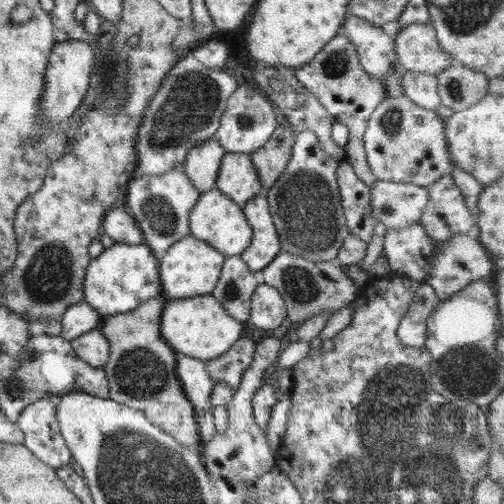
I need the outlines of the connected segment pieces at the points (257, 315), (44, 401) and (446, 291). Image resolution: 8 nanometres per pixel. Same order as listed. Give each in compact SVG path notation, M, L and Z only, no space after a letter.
M266 283L257 284L251 298L250 322L262 330L274 330L287 317L279 292Z
M43 394L39 400L26 406L20 413L18 420L15 422L24 435L24 446L30 449L36 458L45 462L48 466L55 469L68 465L72 460L72 453L66 447L66 442L60 432L60 425L57 419L56 400L52 396Z
M465 231L452 234L452 237L437 249L439 253L432 257L429 273L424 282L435 290L435 296L442 301L462 293L471 282L482 280L493 274L499 265L492 254L485 250L483 244L467 236Z

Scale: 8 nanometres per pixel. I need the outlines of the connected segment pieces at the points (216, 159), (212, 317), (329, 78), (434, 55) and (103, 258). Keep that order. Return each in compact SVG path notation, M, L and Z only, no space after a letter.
M214 137L190 148L183 170L198 193L204 194L214 189L222 157L226 153Z
M212 294L170 302L164 306L161 314L161 335L175 352L188 354L205 362L230 350L240 338L243 328L242 322L226 313L226 309L212 297Z
M338 34L310 62L300 68L293 68L293 71L298 82L316 95L318 102L330 113L333 120L346 126L349 139L344 148L344 160L352 166L356 177L372 188L372 184L376 184L378 179L367 164L363 134L371 114L386 97L385 86L363 69L350 39Z
M431 23L409 24L395 37L395 53L402 70L439 75L455 63L451 54L441 49Z
M116 243L91 258L83 286L84 302L104 318L130 313L144 302L162 294L158 258L143 243L130 245Z

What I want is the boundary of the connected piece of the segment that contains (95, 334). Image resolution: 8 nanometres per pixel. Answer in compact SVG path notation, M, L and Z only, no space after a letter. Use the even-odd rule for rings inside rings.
M99 328L73 338L70 344L77 357L90 366L102 368L107 363L110 352L109 342Z

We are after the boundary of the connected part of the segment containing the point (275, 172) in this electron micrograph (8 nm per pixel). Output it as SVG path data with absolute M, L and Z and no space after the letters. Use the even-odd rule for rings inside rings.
M276 128L262 148L249 154L250 161L254 164L258 177L260 177L264 194L288 167L294 140L296 140L296 136L292 136L290 130Z

